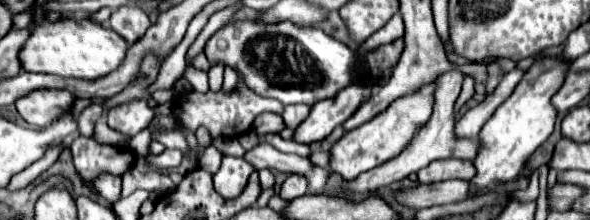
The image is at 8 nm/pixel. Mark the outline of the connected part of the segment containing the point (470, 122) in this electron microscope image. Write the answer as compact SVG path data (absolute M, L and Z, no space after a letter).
M519 69L509 71L509 73L503 77L503 81L495 87L495 91L489 93L487 99L485 99L481 105L469 109L469 111L455 123L455 129L453 129L453 131L457 133L457 137L459 137L459 139L475 139L475 137L479 135L481 127L485 125L485 121L493 115L493 111L513 93L513 89L515 89L515 85L521 81L521 77L523 77L523 71L519 71Z

